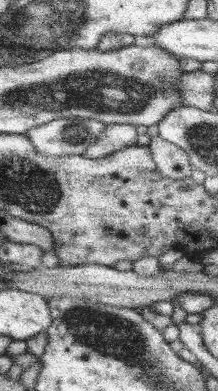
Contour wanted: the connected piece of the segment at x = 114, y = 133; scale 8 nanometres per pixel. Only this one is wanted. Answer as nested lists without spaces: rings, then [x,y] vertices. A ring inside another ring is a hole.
[[[111,124],[100,140],[86,153],[91,159],[104,158],[121,151],[127,147],[133,147],[139,143],[139,131],[137,126],[131,124]]]

